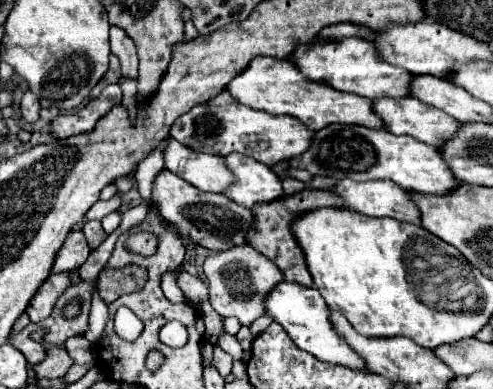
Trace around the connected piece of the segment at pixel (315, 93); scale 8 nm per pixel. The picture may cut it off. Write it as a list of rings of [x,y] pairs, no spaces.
[[[254,57],[246,69],[242,69],[226,87],[226,91],[240,103],[260,109],[272,115],[292,115],[300,119],[308,129],[318,131],[324,125],[332,123],[360,123],[366,127],[382,127],[382,121],[374,115],[372,103],[360,95],[346,91],[336,91],[324,83],[308,81],[294,63],[288,59],[274,57]]]

